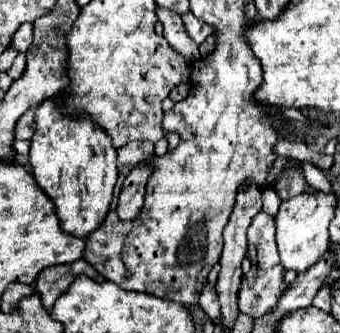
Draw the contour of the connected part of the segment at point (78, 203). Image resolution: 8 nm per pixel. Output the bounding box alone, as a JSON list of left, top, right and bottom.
[30,98,116,240]

